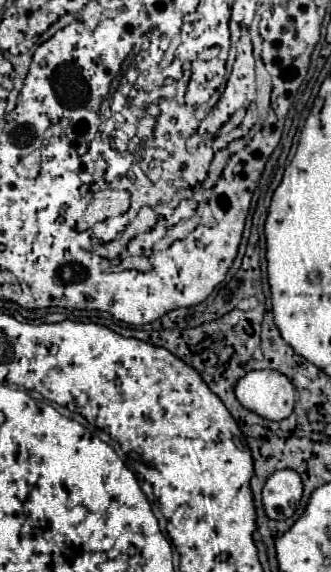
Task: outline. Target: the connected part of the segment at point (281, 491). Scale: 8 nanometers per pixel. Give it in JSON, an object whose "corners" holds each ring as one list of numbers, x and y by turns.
{"corners":[[276,470,264,484,262,504,270,520,286,520,298,508,302,480,294,470]]}

